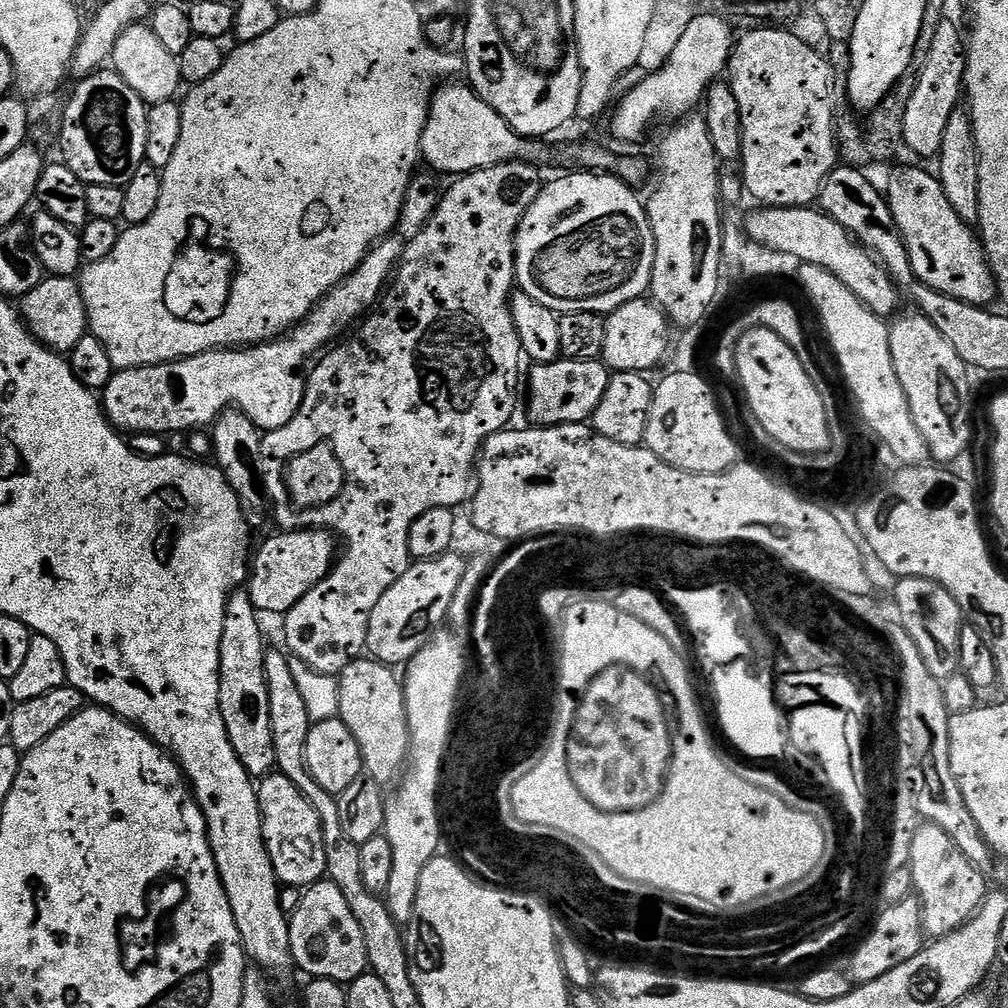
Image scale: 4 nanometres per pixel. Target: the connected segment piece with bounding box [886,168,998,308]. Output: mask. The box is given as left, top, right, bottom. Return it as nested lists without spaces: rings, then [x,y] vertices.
[[[904,168],[892,176],[886,187],[888,209],[894,214],[896,229],[904,239],[908,261],[914,274],[926,286],[950,298],[958,298],[976,308],[988,308],[998,300],[996,277],[984,254],[981,237],[954,214],[935,175],[920,168]]]

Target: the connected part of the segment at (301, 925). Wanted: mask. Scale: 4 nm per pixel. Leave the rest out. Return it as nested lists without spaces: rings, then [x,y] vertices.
[[[325,878],[319,884],[313,884],[300,897],[298,910],[290,913],[288,921],[290,930],[290,950],[297,969],[301,968],[308,978],[330,978],[342,985],[349,985],[359,976],[369,971],[366,942],[362,938],[362,926],[354,919],[350,906],[346,906],[346,898],[342,898],[342,890]]]

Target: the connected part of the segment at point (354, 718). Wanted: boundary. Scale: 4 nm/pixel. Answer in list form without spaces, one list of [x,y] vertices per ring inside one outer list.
[[[351,660],[339,674],[338,718],[354,734],[364,759],[364,772],[382,786],[405,771],[408,763],[408,719],[404,705],[404,686],[399,675],[379,660]]]

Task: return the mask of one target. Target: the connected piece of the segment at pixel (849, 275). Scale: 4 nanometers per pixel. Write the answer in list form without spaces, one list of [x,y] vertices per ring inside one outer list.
[[[760,206],[757,212],[749,211],[746,216],[746,229],[754,245],[794,254],[801,263],[824,268],[845,284],[874,315],[888,318],[902,300],[901,293],[883,264],[862,244],[856,243],[852,236],[838,222],[812,206],[799,208],[770,208]]]

